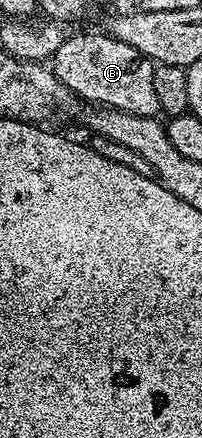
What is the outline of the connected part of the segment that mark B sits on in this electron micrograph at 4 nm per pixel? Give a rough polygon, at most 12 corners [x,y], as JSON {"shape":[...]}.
{"shape":[[107,32],[65,37],[50,59],[85,103],[161,113],[152,59]]}

